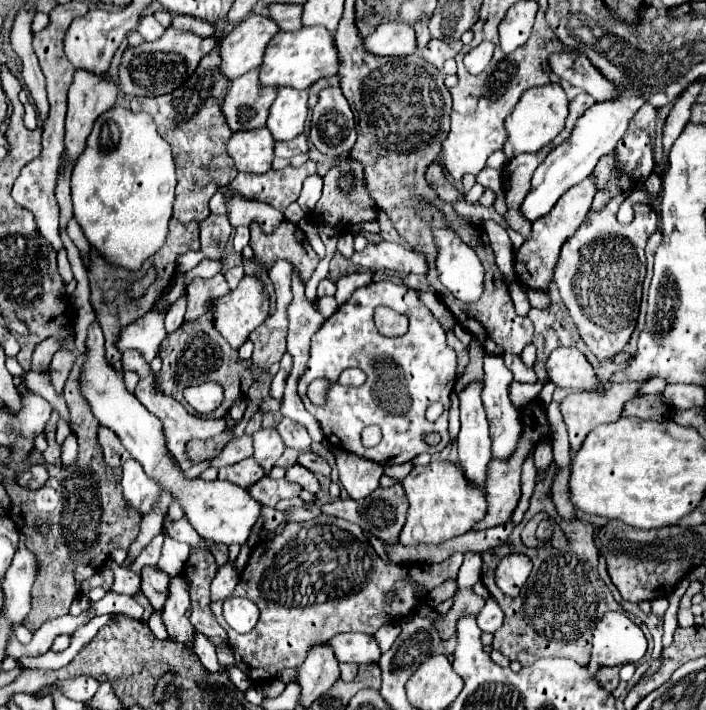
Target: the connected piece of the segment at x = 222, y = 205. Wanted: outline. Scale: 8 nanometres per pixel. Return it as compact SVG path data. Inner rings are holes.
M216 192L216 194L212 196L210 210L212 210L212 214L226 214L226 194Z

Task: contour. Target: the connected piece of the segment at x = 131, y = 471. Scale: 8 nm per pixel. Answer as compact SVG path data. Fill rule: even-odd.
M128 460L124 464L122 490L128 504L140 512L150 512L154 500L158 498L158 484L154 484L154 480L142 472L142 466L136 460Z

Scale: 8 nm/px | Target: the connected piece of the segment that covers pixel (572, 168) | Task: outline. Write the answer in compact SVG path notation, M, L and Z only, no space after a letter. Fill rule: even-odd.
M616 86L616 92L618 92L618 98L590 106L578 118L578 122L572 130L572 136L568 140L564 140L560 146L556 146L546 156L546 160L538 166L538 170L534 172L534 178L532 178L532 188L530 188L530 192L528 192L528 196L524 198L524 204L522 204L522 212L528 220L534 222L536 218L550 212L550 208L554 208L554 202L566 190L570 190L572 186L576 186L578 182L588 178L592 174L596 162L604 154L610 154L616 148L618 140L626 134L630 120L640 110L644 100L634 96L632 92L626 92L626 88L622 88L622 86Z

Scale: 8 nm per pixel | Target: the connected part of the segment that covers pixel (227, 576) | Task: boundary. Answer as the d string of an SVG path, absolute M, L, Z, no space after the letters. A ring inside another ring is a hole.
M226 562L220 566L210 586L211 601L225 600L230 597L239 579L234 562Z

